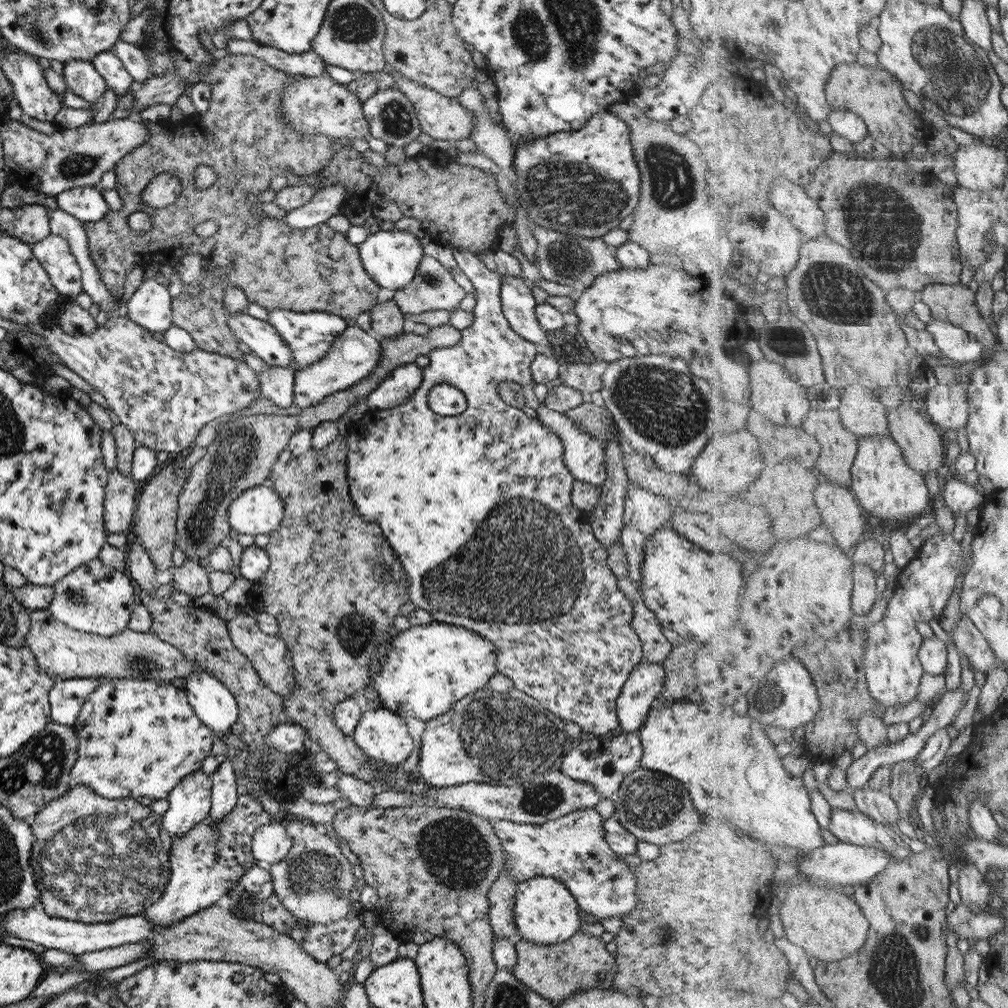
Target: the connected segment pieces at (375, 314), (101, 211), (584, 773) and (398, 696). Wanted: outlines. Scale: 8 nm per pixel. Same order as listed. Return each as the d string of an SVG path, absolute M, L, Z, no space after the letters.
M393 299L377 301L368 308L370 328L377 334L377 338L393 338L402 331L404 315L393 302Z
M96 186L70 188L56 194L54 199L58 209L73 216L81 224L97 223L108 211L107 203Z
M612 731L608 735L600 736L583 735L579 737L579 739L571 742L568 748L566 753L562 756L559 770L573 780L588 782L591 786L594 786L601 800L613 797L623 777L631 774L631 772L638 768L637 766L640 766L640 758L642 755L642 748L637 733L625 733L620 731Z
M431 622L426 625L415 625L410 626L407 630L397 631L393 638L390 638L392 643L391 647L387 649L387 659L385 659L383 665L380 662L376 662L370 673L369 685L373 686L378 697L381 699L380 707L385 710L389 710L389 713L396 714L398 717L403 718L417 718L417 720L422 720L424 723L432 718L437 718L442 714L447 713L451 709L451 706L455 705L455 702L468 694L475 692L476 690L482 689L487 683L487 680L495 674L496 665L496 647L491 644L487 639L484 639L479 634L475 634L475 631L466 629L465 627L458 627L452 624Z

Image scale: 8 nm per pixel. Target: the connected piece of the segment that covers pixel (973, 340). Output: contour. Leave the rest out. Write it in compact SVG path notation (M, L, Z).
M932 319L927 330L943 350L944 356L959 364L975 362L983 357L984 344L964 328L955 326L951 322Z

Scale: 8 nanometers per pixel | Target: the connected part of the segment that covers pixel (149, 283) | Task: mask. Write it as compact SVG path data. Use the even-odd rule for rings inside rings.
M155 277L143 278L137 290L128 298L127 319L152 332L165 332L172 325L171 297L167 285L155 281Z

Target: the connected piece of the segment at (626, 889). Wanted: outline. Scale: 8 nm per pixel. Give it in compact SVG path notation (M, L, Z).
M591 807L539 824L519 824L507 819L491 823L505 854L505 866L510 868L515 882L533 877L555 878L567 887L578 910L595 917L599 923L602 918L621 918L637 906L635 877L605 842L602 820Z

